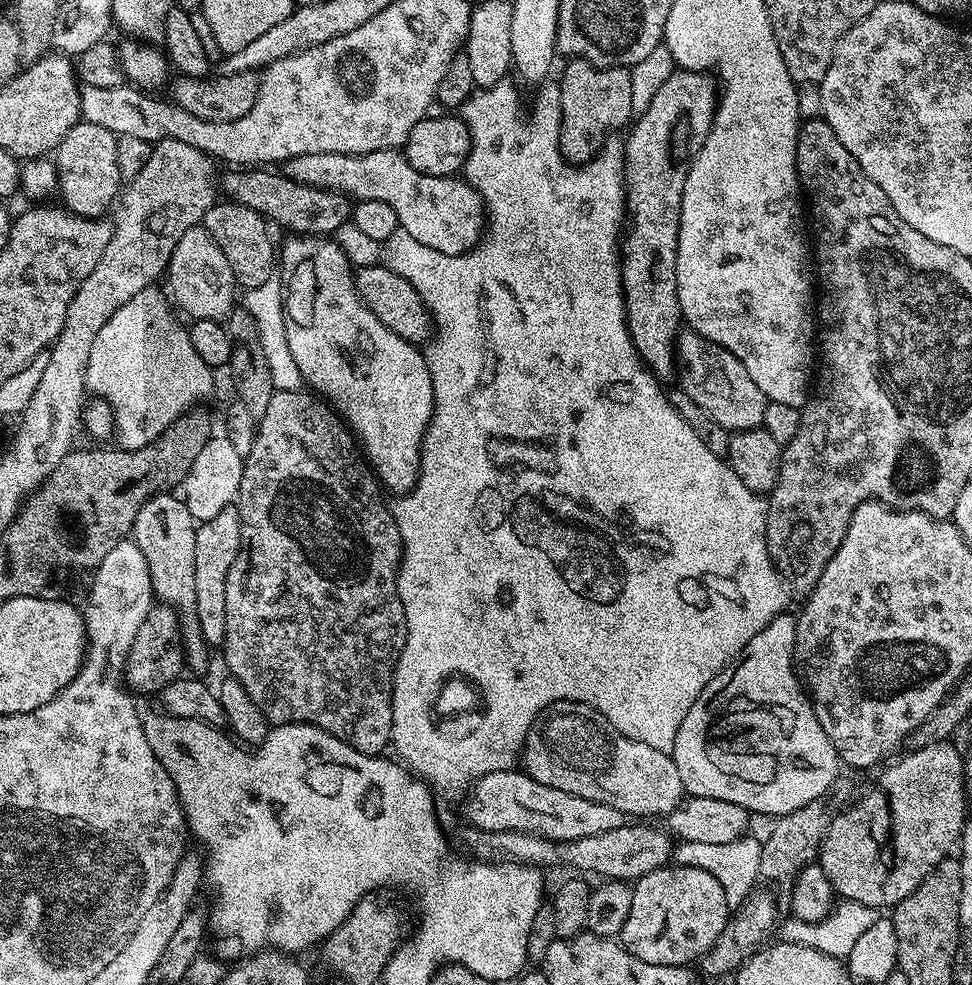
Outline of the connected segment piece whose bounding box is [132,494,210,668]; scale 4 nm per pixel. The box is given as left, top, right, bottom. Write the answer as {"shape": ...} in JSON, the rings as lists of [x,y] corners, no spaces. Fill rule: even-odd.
{"shape":[[[161,494],[151,496],[138,510],[138,518],[132,527],[132,536],[136,545],[146,554],[146,566],[150,566],[153,593],[170,608],[179,611],[182,617],[182,639],[184,642],[184,655],[187,663],[200,668],[208,660],[210,645],[202,638],[202,630],[198,626],[196,617],[196,599],[194,598],[194,542],[196,541],[197,525],[194,523],[190,510],[184,505],[183,499],[176,494]]]}

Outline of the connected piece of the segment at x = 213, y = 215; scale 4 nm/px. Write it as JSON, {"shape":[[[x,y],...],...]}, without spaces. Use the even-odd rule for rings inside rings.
{"shape":[[[217,202],[210,210],[206,210],[202,226],[218,242],[222,254],[226,254],[226,262],[230,262],[230,270],[234,274],[237,285],[241,289],[257,288],[269,283],[274,276],[278,264],[278,252],[272,248],[272,236],[268,233],[269,221],[247,206],[231,202]]]}

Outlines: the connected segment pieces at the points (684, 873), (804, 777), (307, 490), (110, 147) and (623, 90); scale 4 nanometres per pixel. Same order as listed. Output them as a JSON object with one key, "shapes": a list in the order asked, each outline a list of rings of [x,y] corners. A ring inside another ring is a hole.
{"shapes":[[[[673,863],[654,870],[632,884],[632,893],[634,903],[618,940],[642,962],[658,966],[691,965],[710,951],[728,924],[730,909],[722,882],[694,866]]],[[[778,615],[761,626],[757,632],[753,632],[752,637],[745,640],[743,650],[708,683],[706,690],[702,690],[702,694],[698,694],[694,706],[690,706],[686,718],[682,718],[682,726],[678,726],[678,734],[674,738],[674,750],[670,755],[674,766],[678,766],[678,778],[682,778],[682,786],[688,796],[718,798],[722,802],[734,802],[734,806],[742,806],[750,814],[756,815],[757,812],[760,816],[779,818],[790,815],[794,810],[802,810],[802,806],[827,796],[828,789],[836,783],[838,779],[836,771],[841,771],[842,768],[840,757],[837,756],[830,738],[826,738],[826,730],[822,730],[822,722],[818,722],[812,709],[812,701],[798,675],[795,665],[797,617],[788,615]]],[[[278,390],[270,398],[266,414],[262,414],[257,423],[250,454],[244,457],[238,497],[240,553],[234,566],[230,566],[230,574],[226,578],[226,638],[222,651],[224,664],[232,671],[229,672],[231,679],[242,682],[246,694],[250,694],[258,710],[262,710],[269,725],[313,724],[315,728],[326,730],[334,738],[367,756],[383,753],[383,748],[387,749],[392,739],[392,676],[396,672],[396,659],[404,649],[408,633],[406,614],[396,585],[396,573],[404,557],[404,543],[389,501],[384,501],[383,494],[382,485],[362,455],[356,437],[327,400],[311,390]],[[340,608],[342,614],[340,620],[336,621],[336,613]]],[[[81,119],[62,138],[59,148],[54,153],[56,173],[60,179],[58,196],[63,207],[75,216],[90,216],[100,218],[104,212],[117,203],[118,193],[122,188],[122,181],[118,174],[118,146],[116,135],[106,126],[94,126],[94,122]]],[[[579,58],[569,59],[565,64],[568,65],[558,79],[560,155],[568,163],[579,166],[588,163],[604,147],[604,141],[633,117],[632,73],[627,68],[596,68]]]]}

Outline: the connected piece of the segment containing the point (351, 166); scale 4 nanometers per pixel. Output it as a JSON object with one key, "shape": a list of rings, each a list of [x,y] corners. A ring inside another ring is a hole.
{"shape":[[[387,148],[386,150],[374,150],[370,154],[362,154],[361,156],[351,156],[350,154],[302,154],[298,158],[290,158],[283,161],[282,172],[292,180],[297,180],[299,183],[308,184],[311,187],[324,188],[326,191],[339,192],[351,198],[353,201],[359,202],[362,200],[373,200],[374,202],[387,202],[394,214],[398,214],[398,222],[400,228],[410,234],[410,238],[414,238],[418,242],[422,242],[424,246],[430,246],[432,250],[438,250],[442,254],[450,254],[451,256],[461,256],[463,252],[468,252],[471,248],[476,247],[480,243],[486,231],[486,205],[483,198],[476,193],[468,184],[468,181],[463,178],[453,178],[451,176],[427,176],[418,170],[414,170],[414,166],[410,166],[410,162],[404,157],[403,151]]]}

